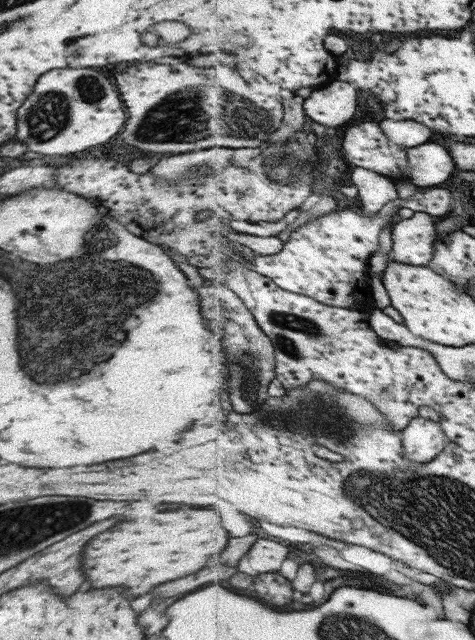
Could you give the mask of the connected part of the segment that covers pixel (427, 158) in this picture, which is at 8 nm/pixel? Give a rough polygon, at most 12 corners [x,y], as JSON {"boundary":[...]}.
{"boundary":[[437,142],[410,149],[408,178],[420,188],[452,178],[458,164]]}

